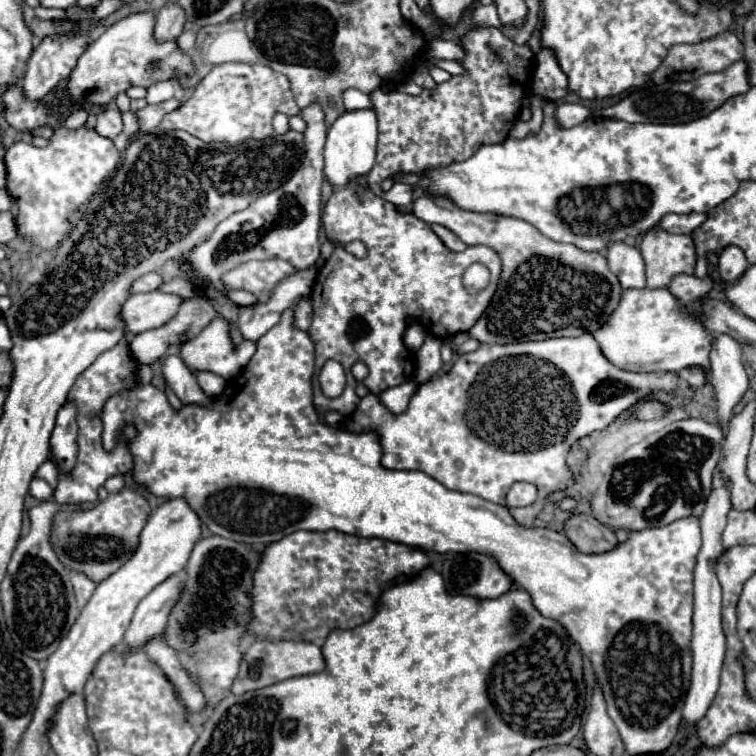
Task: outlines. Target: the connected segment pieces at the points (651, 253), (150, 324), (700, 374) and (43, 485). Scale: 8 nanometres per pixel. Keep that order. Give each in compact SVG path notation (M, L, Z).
M661 228L643 234L639 246L647 264L647 286L667 288L677 274L693 274L695 246L691 236L675 236Z
M147 292L147 294L133 294L121 306L121 320L125 322L125 330L131 334L139 334L151 328L159 328L169 318L175 316L181 298L175 294L163 292Z
M685 368L679 372L679 378L689 382L691 386L703 386L705 384L705 372L701 368Z
M33 478L31 486L29 486L29 494L39 500L49 500L53 496L53 492L47 492L47 482L43 478Z

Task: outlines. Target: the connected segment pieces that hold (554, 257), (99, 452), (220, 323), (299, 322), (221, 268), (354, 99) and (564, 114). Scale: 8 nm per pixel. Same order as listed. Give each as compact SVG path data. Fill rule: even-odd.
M421 196L413 204L413 214L427 224L441 224L441 226L449 228L465 244L483 244L483 246L493 248L501 256L503 270L501 270L497 292L495 292L493 300L489 302L487 310L483 312L483 316L477 320L477 324L469 332L471 338L475 338L479 342L511 344L511 342L545 340L545 338L557 338L557 336L581 336L585 332L599 330L607 322L611 312L619 306L623 288L621 288L617 276L609 270L607 258L599 252L585 252L573 244L553 242L525 220L505 218L505 216L497 216L497 214L465 212L445 198Z
M121 340L115 348L103 352L73 384L69 392L69 400L77 402L77 424L79 424L79 454L77 454L77 468L69 476L59 474L59 486L55 488L55 500L57 502L67 502L67 504L79 504L79 502L95 502L97 500L97 490L107 482L107 478L115 474L127 474L133 466L129 448L125 442L119 442L113 452L105 452L101 444L101 408L109 396L123 388L131 388L135 384L135 370L137 370L137 360L133 360L129 346L125 340Z
M215 316L201 330L201 334L197 338L181 344L181 358L185 360L185 364L189 364L189 368L217 372L225 380L231 380L237 374L241 374L241 368L245 368L245 364L249 362L249 356L253 356L253 352L255 352L255 342L251 342L251 340L239 342L239 346L233 344L233 340L231 340L231 324L223 316Z
M301 298L295 304L295 326L301 330L307 330L309 324L311 324L311 300Z
M311 102L299 112L307 122L305 136L305 158L293 176L277 190L259 196L245 210L239 210L217 224L217 228L199 246L189 250L183 260L167 260L157 274L163 282L183 278L187 282L203 280L225 294L237 306L253 306L257 298L245 290L229 290L223 284L223 274L237 268L247 260L269 260L281 258L293 264L295 270L305 270L319 260L319 228L321 228L321 182L323 182L323 146L327 138L325 114L319 102ZM183 262L191 264L191 272L181 270Z
M353 88L343 92L343 104L345 104L347 110L353 110L353 108L371 108L369 96L365 92L353 90Z
M557 104L555 106L555 122L559 128L571 128L577 126L581 122L587 120L589 116L589 108L581 106L581 104Z

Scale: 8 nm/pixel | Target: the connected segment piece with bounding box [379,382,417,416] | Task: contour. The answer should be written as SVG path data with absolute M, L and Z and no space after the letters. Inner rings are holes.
M409 382L409 384L399 384L397 388L389 388L383 391L379 397L390 412L393 412L395 416L399 416L407 410L409 400L415 394L415 390L417 390L417 384Z

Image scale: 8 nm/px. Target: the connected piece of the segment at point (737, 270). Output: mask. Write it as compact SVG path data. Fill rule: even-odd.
M729 246L719 254L719 274L723 282L729 282L729 284L737 282L747 268L749 268L749 262L741 252L741 248L737 246Z

